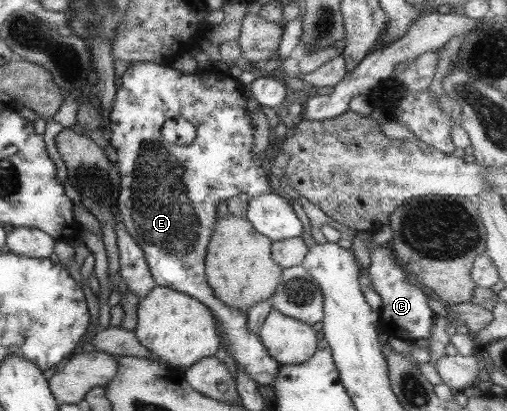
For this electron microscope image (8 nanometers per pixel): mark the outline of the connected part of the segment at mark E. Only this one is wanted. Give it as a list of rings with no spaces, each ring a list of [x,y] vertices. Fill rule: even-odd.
[[[138,61],[128,66],[121,81],[121,85],[115,90],[113,105],[109,111],[109,142],[114,150],[112,157],[120,178],[116,202],[125,230],[141,247],[154,284],[171,288],[202,302],[222,329],[221,347],[257,385],[272,385],[278,362],[268,355],[257,334],[246,331],[245,312],[233,310],[219,302],[212,295],[204,277],[206,246],[218,219],[215,213],[217,202],[223,202],[239,193],[250,197],[272,192],[267,167],[253,161],[250,152],[253,131],[249,124],[250,112],[247,111],[246,100],[242,96],[243,88],[234,79],[232,72],[224,73],[212,65],[192,74],[183,74],[168,65]],[[176,117],[187,120],[195,127],[196,135],[187,146],[171,144],[161,136],[163,122]]]

